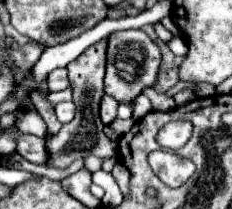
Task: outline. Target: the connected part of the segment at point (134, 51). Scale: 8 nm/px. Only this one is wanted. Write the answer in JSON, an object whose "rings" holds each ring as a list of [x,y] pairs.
{"rings":[[[140,29],[116,31],[108,37],[108,63],[106,63],[106,79],[104,91],[106,95],[114,97],[118,103],[128,103],[134,109],[134,101],[146,87],[154,87],[158,81],[158,67],[160,67],[160,49],[158,45]]]}

